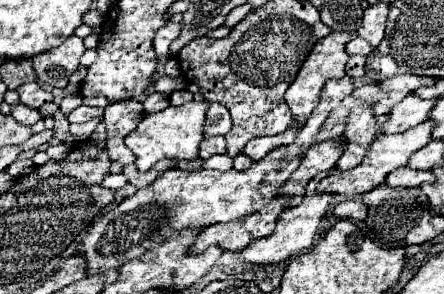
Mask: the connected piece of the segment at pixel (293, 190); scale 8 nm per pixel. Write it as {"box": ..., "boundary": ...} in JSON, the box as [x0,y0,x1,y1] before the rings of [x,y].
{"box":[279,138,345,196],"boundary":[[[339,138],[311,146],[305,152],[299,168],[289,176],[289,180],[283,184],[283,188],[279,188],[279,194],[281,196],[303,196],[305,186],[311,178],[315,178],[321,172],[329,172],[337,166],[337,160],[343,154],[343,148],[345,146],[341,144]]]}

